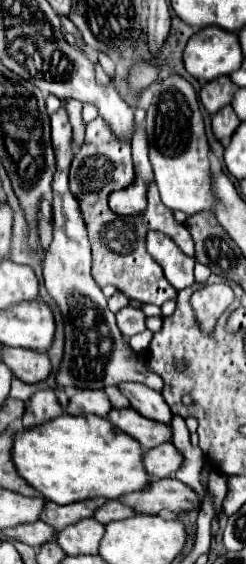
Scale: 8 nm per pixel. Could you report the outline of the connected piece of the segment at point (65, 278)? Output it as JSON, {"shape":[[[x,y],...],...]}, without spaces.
{"shape":[[[60,107],[52,117],[52,145],[56,149],[56,173],[52,177],[52,243],[44,251],[44,285],[62,309],[64,317],[64,361],[56,375],[58,385],[74,385],[82,389],[104,389],[120,381],[140,381],[154,391],[162,391],[164,381],[148,371],[148,367],[126,345],[124,335],[116,325],[114,313],[108,309],[102,289],[90,275],[90,241],[80,213],[80,205],[68,187],[68,169],[74,157],[72,125],[68,113]]]}

